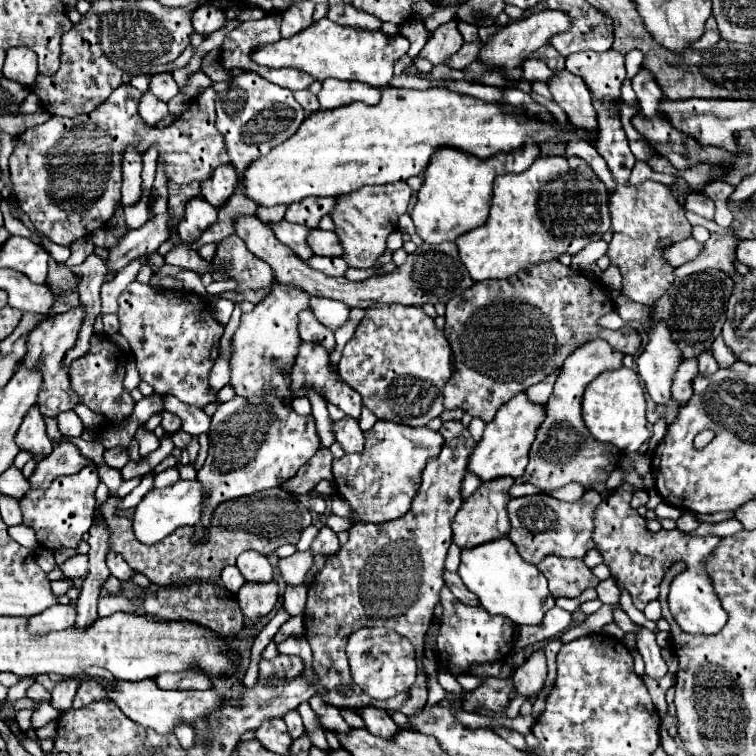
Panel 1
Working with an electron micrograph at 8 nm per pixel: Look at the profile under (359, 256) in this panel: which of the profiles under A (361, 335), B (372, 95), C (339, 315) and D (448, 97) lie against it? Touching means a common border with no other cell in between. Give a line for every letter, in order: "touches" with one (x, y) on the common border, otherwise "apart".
A: apart
B: apart
C: apart
D: touches (369, 186)

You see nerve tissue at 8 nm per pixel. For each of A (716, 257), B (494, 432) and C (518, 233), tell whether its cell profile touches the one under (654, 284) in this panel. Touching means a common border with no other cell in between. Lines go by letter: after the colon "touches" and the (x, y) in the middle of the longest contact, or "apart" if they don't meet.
A: touches (688, 219)
B: apart
C: touches (609, 212)

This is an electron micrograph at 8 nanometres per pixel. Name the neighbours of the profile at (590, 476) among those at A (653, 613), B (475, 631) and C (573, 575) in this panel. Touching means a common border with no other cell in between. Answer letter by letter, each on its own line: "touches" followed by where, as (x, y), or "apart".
A: apart
B: apart
C: apart

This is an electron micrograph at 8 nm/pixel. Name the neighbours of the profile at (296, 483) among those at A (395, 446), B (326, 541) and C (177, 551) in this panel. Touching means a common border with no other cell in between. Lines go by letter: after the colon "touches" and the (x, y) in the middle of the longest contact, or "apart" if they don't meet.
A: touches (332, 472)
B: apart
C: touches (287, 491)

